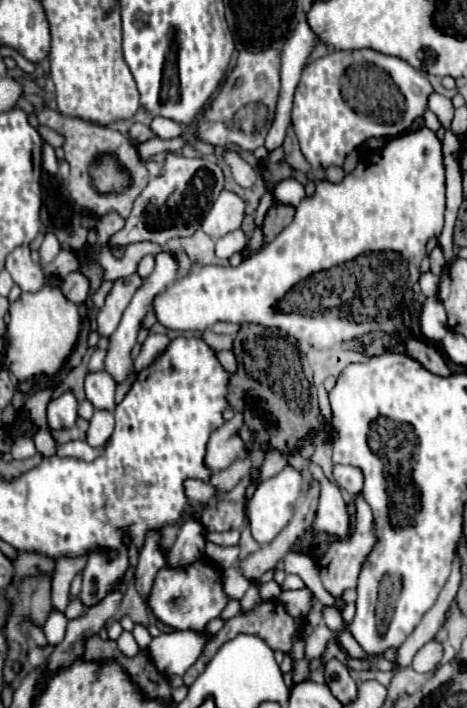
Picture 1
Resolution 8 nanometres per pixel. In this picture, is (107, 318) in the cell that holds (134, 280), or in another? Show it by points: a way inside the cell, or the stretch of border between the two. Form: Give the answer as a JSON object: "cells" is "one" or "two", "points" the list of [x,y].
{"cells":"one","points":[[117,297]]}

